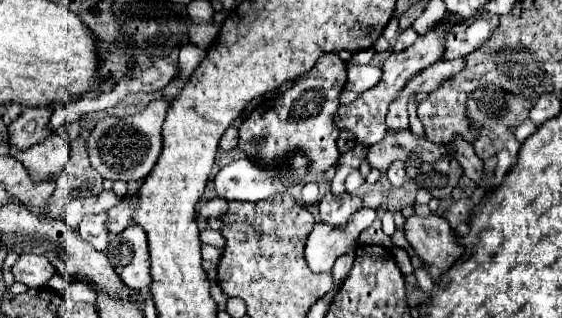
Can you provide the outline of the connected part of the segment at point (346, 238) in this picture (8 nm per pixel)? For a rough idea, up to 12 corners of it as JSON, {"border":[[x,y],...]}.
{"border":[[360,209],[340,233],[316,223],[306,241],[312,273],[328,273],[376,219]]}

